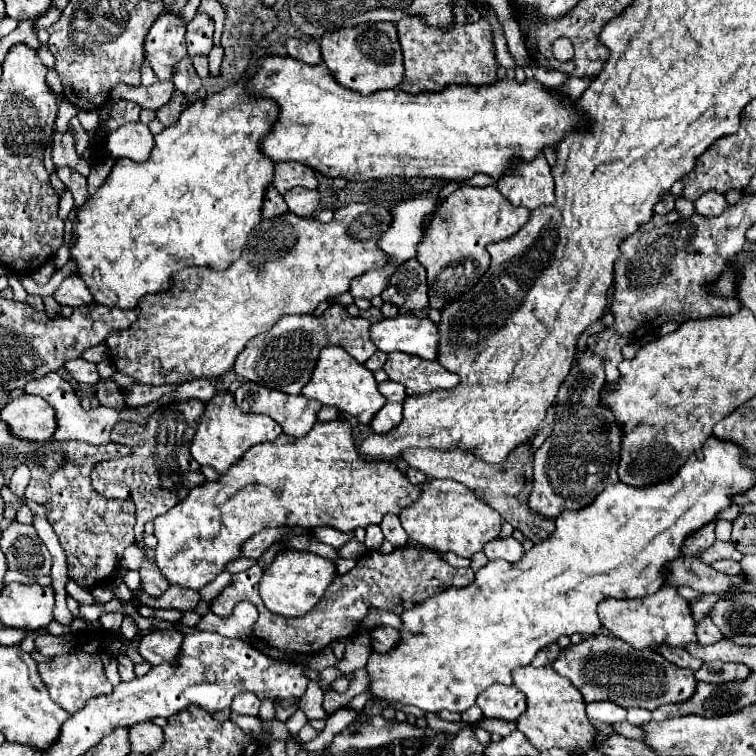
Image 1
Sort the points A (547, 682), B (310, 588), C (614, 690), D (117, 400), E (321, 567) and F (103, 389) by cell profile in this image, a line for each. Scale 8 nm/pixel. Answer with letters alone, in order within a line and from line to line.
A
B E
C
D F

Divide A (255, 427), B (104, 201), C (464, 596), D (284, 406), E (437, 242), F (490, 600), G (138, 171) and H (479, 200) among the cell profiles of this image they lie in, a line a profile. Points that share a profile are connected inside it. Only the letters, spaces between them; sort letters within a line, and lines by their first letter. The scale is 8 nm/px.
A
B G
C F
D
E H

